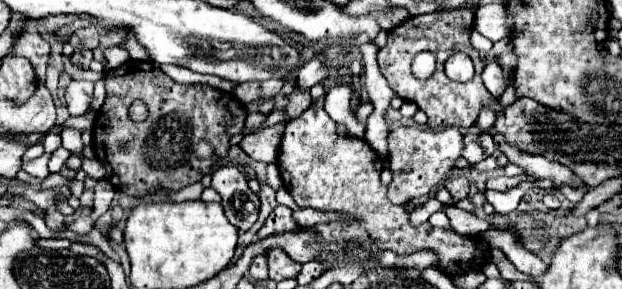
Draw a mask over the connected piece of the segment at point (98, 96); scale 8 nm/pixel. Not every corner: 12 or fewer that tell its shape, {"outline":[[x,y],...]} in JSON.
{"outline":[[95,82],[91,110],[99,112],[105,100],[105,82]]}

